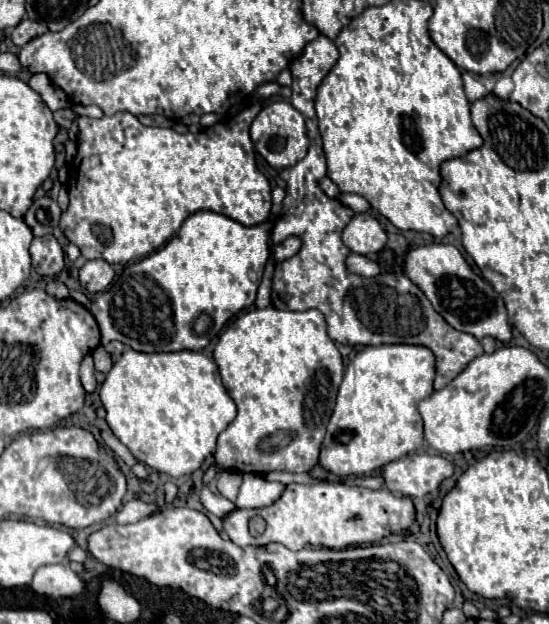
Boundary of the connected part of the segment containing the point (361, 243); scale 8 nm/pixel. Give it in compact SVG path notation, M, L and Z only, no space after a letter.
M356 214L342 232L344 244L356 254L378 254L388 236L380 222L370 214Z

